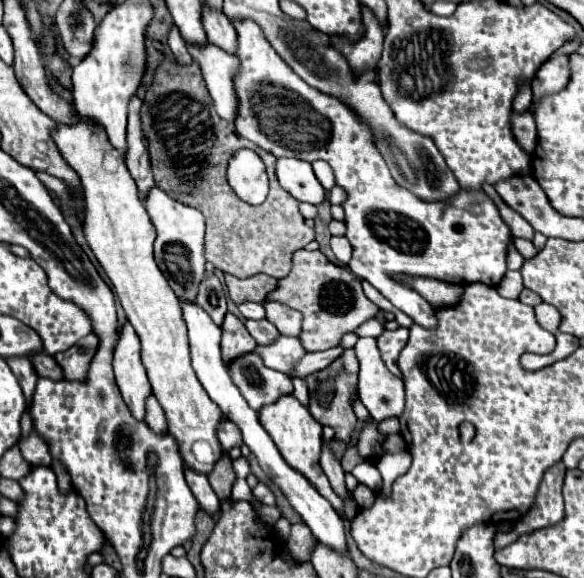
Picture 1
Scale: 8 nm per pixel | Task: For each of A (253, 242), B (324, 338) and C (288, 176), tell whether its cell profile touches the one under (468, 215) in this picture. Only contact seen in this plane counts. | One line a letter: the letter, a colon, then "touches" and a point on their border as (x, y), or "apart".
A: touches (252, 142)
B: touches (355, 275)
C: touches (295, 157)

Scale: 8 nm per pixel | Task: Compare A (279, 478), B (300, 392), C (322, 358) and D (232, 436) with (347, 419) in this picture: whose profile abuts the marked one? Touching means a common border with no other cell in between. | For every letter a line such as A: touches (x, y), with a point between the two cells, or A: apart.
A: apart
B: touches (307, 392)
C: touches (325, 367)
D: apart

